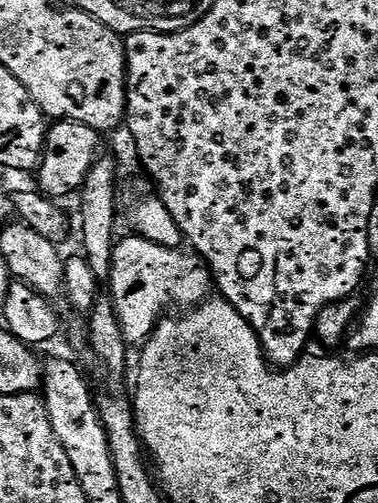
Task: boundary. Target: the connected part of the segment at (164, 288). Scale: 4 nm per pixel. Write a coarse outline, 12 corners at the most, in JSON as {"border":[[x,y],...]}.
{"border":[[140,236],[113,247],[107,285],[126,343],[173,305],[210,297],[196,253]]}

